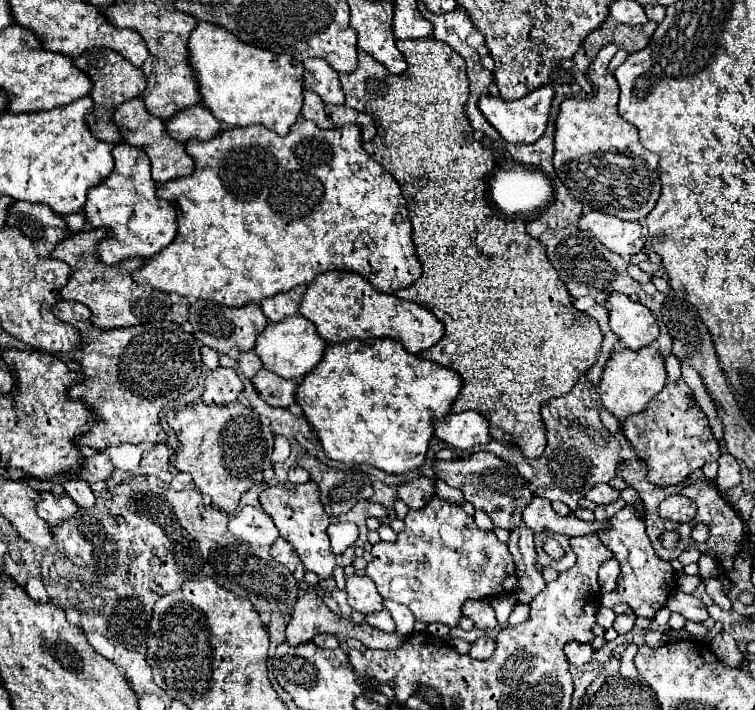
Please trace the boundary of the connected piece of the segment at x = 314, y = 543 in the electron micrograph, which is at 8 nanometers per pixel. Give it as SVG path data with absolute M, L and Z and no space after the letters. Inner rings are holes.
M312 480L304 482L304 484L292 484L292 482L286 482L286 484L278 484L278 486L270 486L266 488L262 494L260 494L260 504L264 508L266 514L270 514L274 518L274 524L280 532L280 536L284 540L288 540L292 544L292 548L296 550L296 554L300 556L302 564L306 570L312 570L314 574L318 574L318 578L332 578L332 570L336 566L348 566L354 558L354 550L358 546L362 546L366 542L366 534L368 534L368 528L366 528L366 518L378 517L381 518L387 514L388 508L384 508L382 504L374 502L358 502L354 504L354 508L342 516L328 516L322 508L322 502L320 502L320 492L318 492L318 484L314 484ZM332 522L354 522L360 530L360 536L358 540L340 556L336 556L330 548L330 538L328 538L328 526Z

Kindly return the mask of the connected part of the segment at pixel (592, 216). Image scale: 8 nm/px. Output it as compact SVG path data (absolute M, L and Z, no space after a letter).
M588 212L580 218L580 228L590 230L606 248L630 258L644 248L642 226L638 222L626 222L604 212Z

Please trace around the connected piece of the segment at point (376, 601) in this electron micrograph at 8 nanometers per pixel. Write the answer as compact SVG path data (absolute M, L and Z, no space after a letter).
M346 576L346 592L348 592L348 604L362 612L362 614L372 614L380 612L384 608L382 596L376 590L376 584L368 576Z

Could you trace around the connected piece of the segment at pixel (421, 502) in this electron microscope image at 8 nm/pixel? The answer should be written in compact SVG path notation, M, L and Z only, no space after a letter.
M420 476L418 480L414 482L408 482L408 484L402 484L398 488L398 496L400 500L404 500L408 504L408 508L424 508L432 496L434 496L436 488L434 488L434 480L426 478L426 476Z

